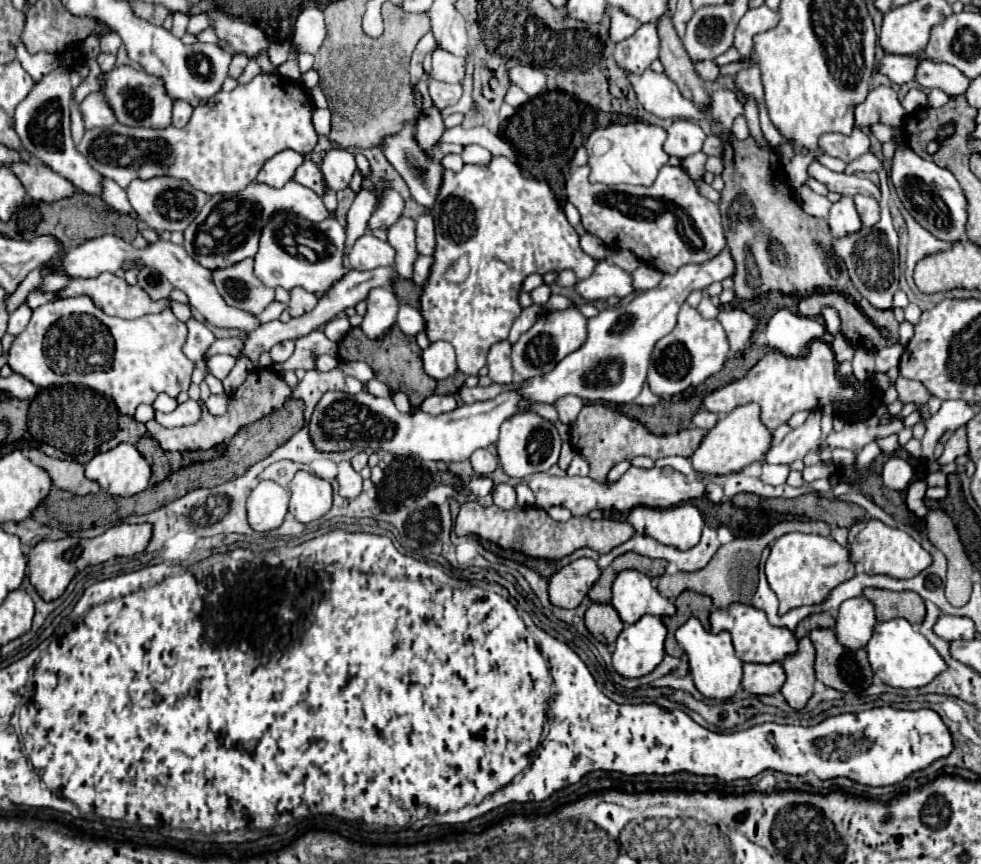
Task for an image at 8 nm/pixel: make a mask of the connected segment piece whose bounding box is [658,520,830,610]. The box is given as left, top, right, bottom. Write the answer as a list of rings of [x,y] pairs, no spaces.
[[[790,520],[790,522],[780,522],[774,528],[770,528],[766,534],[756,536],[756,538],[734,538],[730,544],[720,546],[718,554],[714,554],[714,562],[710,566],[704,566],[702,570],[696,572],[676,572],[676,574],[664,574],[658,578],[658,592],[668,598],[670,602],[676,600],[676,596],[684,590],[692,590],[698,594],[706,594],[712,598],[712,610],[716,608],[724,609],[732,602],[742,602],[750,604],[754,590],[758,586],[758,562],[762,550],[776,538],[788,534],[788,532],[806,532],[806,534],[820,534],[824,538],[830,536],[830,526],[826,522],[816,522],[816,520]]]

